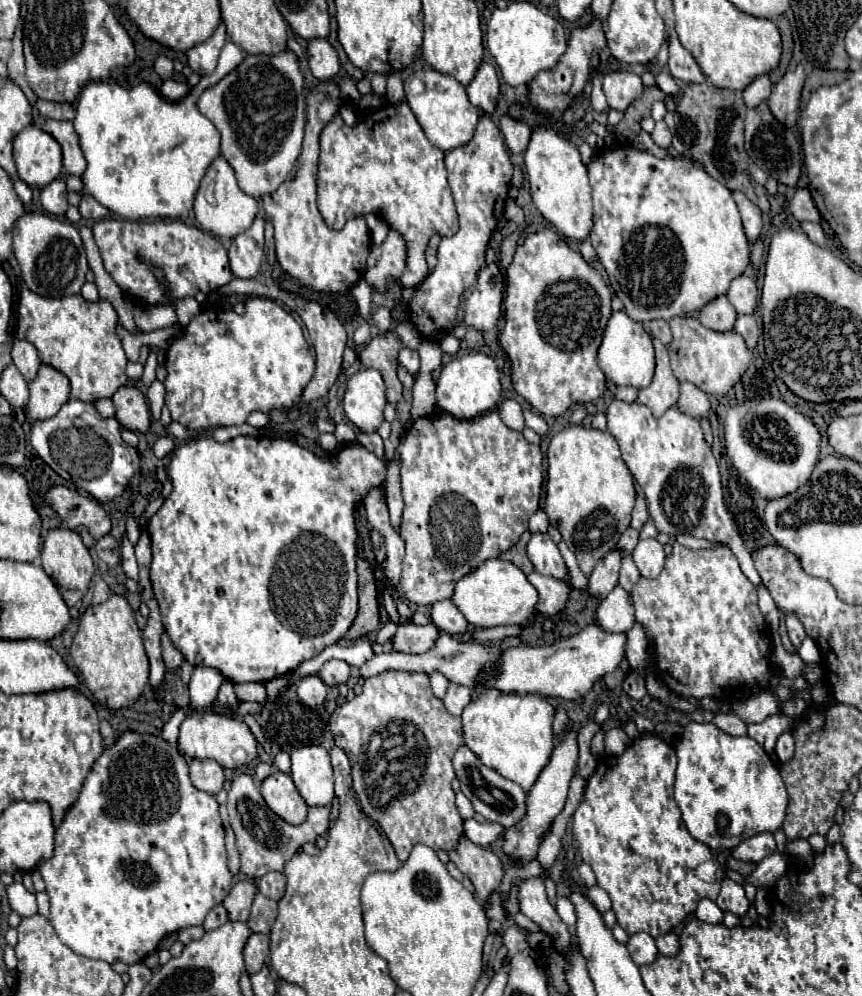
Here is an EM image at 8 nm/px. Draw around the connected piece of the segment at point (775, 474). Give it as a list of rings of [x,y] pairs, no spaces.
[[[780,399],[736,405],[726,415],[726,455],[748,485],[766,499],[788,495],[810,479],[818,461],[818,445],[820,433],[814,423]]]

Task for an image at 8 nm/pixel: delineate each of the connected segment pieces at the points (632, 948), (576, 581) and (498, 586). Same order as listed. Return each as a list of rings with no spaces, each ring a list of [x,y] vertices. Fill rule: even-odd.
[[[642,931],[630,935],[630,939],[626,943],[626,949],[630,951],[632,961],[636,965],[652,963],[652,959],[656,959],[656,955],[658,955],[658,949],[654,945],[654,939],[648,933],[642,933]]]
[[[561,541],[558,544],[558,548],[569,570],[573,587],[578,590],[586,588],[588,577],[581,571],[574,553],[570,551],[570,548],[566,545],[566,543],[564,543],[564,541]]]
[[[488,559],[472,573],[464,575],[454,585],[450,601],[474,627],[496,627],[496,625],[522,625],[536,605],[536,589],[528,583],[526,575],[512,563],[500,559]]]

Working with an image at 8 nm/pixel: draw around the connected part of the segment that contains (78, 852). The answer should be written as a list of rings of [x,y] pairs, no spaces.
[[[126,731],[120,737],[116,737],[114,745],[106,747],[104,753],[94,761],[94,765],[84,781],[78,801],[74,803],[74,807],[68,809],[62,825],[56,831],[56,843],[54,843],[52,857],[46,859],[44,863],[40,863],[38,871],[46,883],[46,893],[50,897],[50,917],[48,919],[52,923],[54,931],[58,933],[60,941],[78,955],[84,955],[90,959],[102,959],[106,963],[122,961],[126,965],[140,963],[146,955],[150,955],[152,951],[158,949],[158,943],[166,935],[180,931],[184,927],[190,927],[190,925],[202,925],[206,913],[214,905],[222,903],[232,889],[232,873],[230,873],[228,861],[226,861],[224,829],[222,829],[222,821],[218,815],[216,797],[212,797],[204,791],[196,791],[192,787],[190,777],[188,777],[188,761],[176,747],[166,743],[162,737],[148,735],[148,733],[134,733],[134,731]]]

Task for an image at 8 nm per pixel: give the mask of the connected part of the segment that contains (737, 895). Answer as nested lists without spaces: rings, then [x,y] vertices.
[[[722,879],[722,889],[720,889],[720,895],[716,899],[716,905],[722,911],[730,911],[730,913],[742,917],[748,911],[750,903],[748,903],[740,883],[736,883],[732,879]]]

